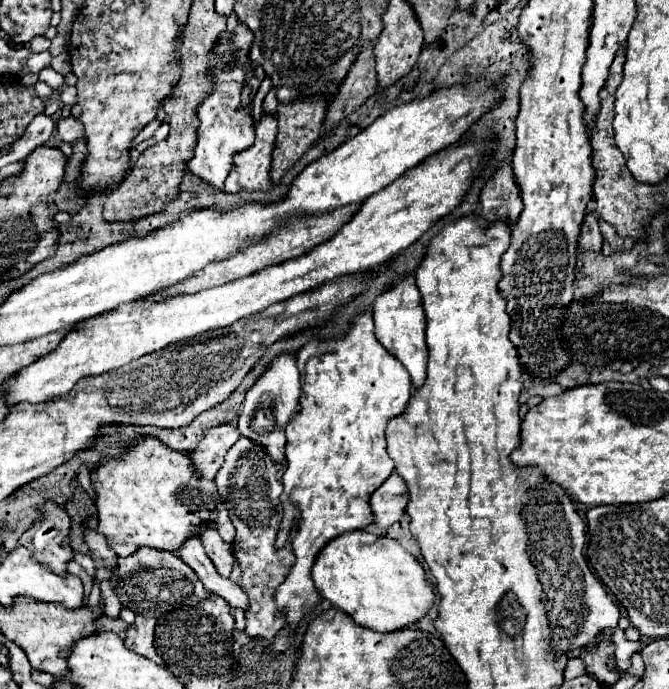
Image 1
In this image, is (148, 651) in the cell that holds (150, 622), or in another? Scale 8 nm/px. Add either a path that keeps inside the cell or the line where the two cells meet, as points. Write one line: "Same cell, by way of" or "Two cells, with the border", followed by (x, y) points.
Same cell, by way of (146, 650)

